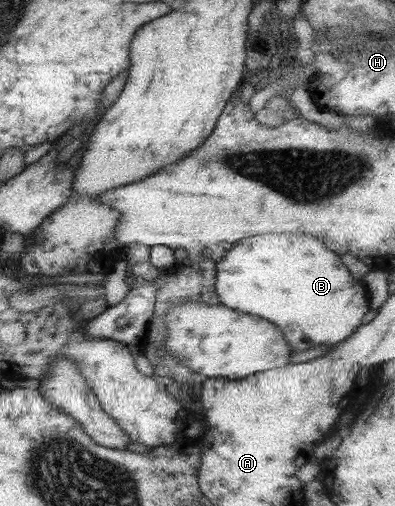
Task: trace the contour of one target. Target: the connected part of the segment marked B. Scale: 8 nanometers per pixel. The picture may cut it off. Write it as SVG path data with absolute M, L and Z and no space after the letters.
M261 234L261 236L245 238L241 242L237 242L225 256L221 257L221 261L215 264L215 271L216 281L214 288L220 304L237 312L263 318L271 322L271 324L274 324L283 333L284 339L288 344L289 352L293 353L319 345L327 345L333 348L338 342L345 340L350 334L355 332L355 329L361 325L363 314L369 309L366 288L361 281L349 276L347 268L340 262L337 254L329 251L329 249L325 250L325 247L323 247L323 244L319 240L315 240L313 236L305 236L305 234Z

